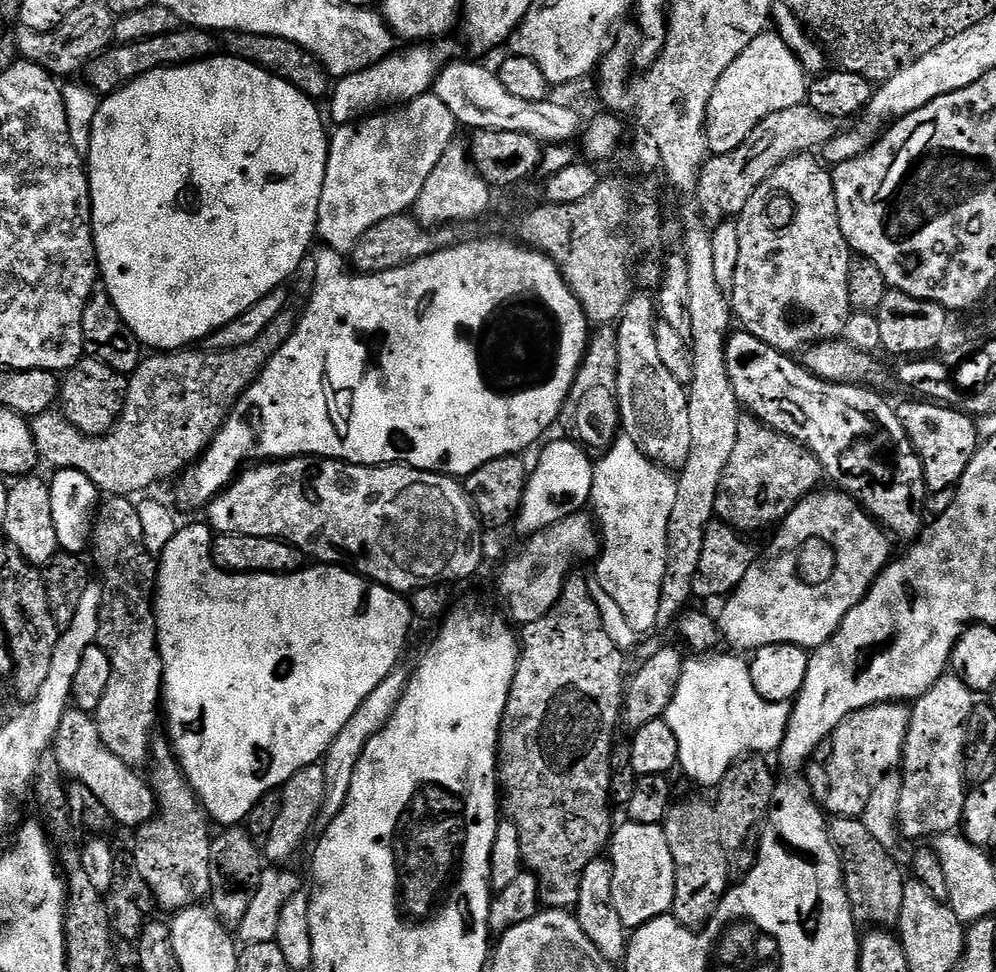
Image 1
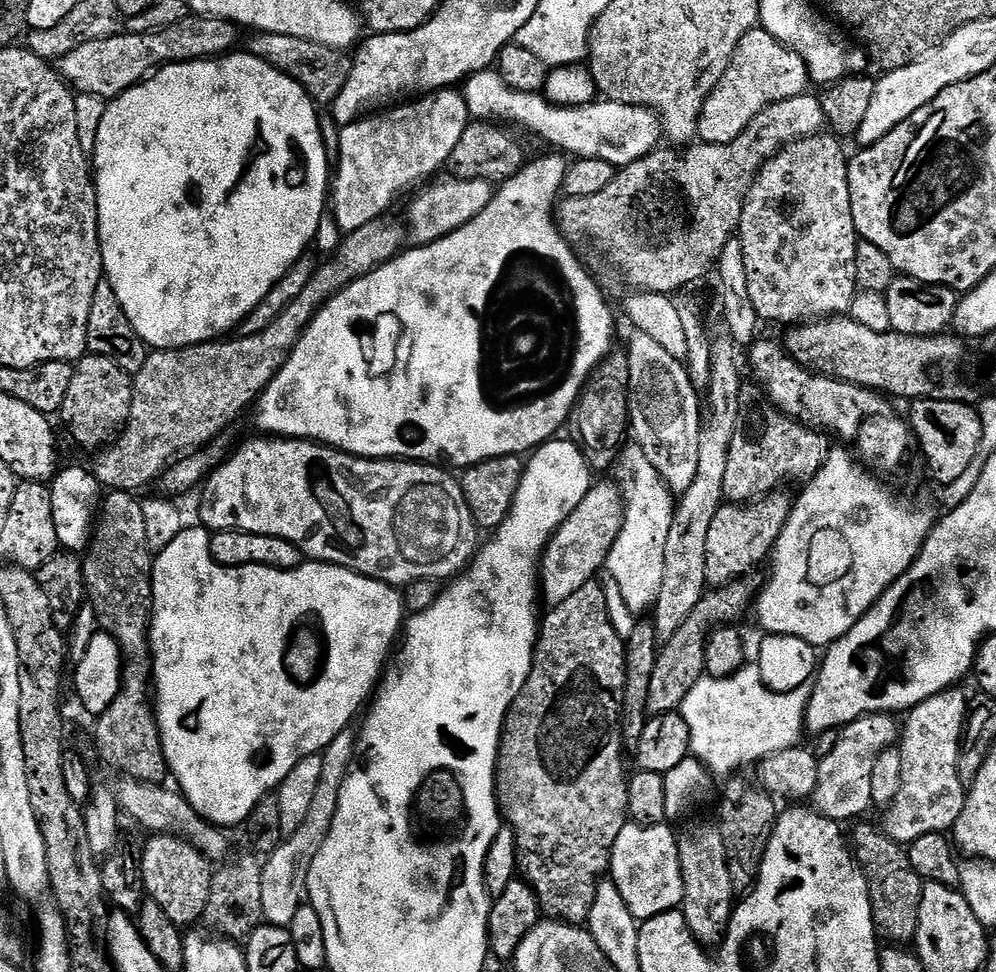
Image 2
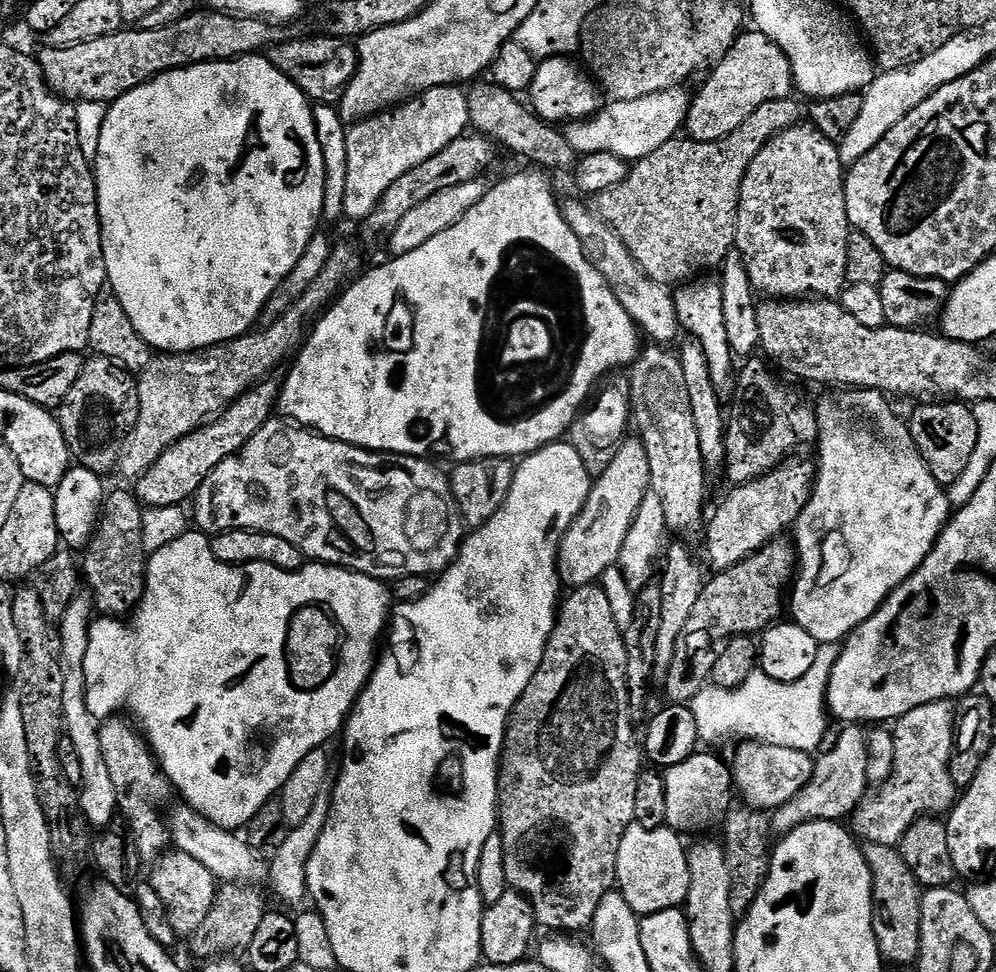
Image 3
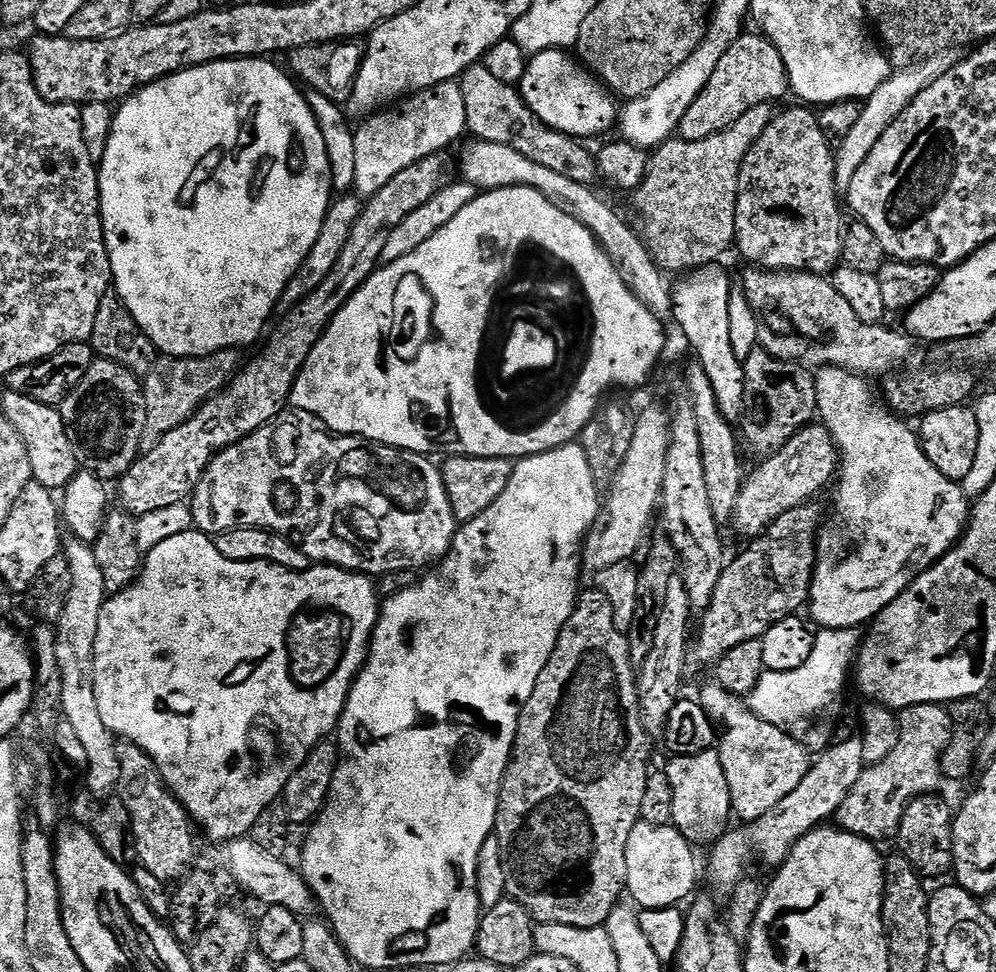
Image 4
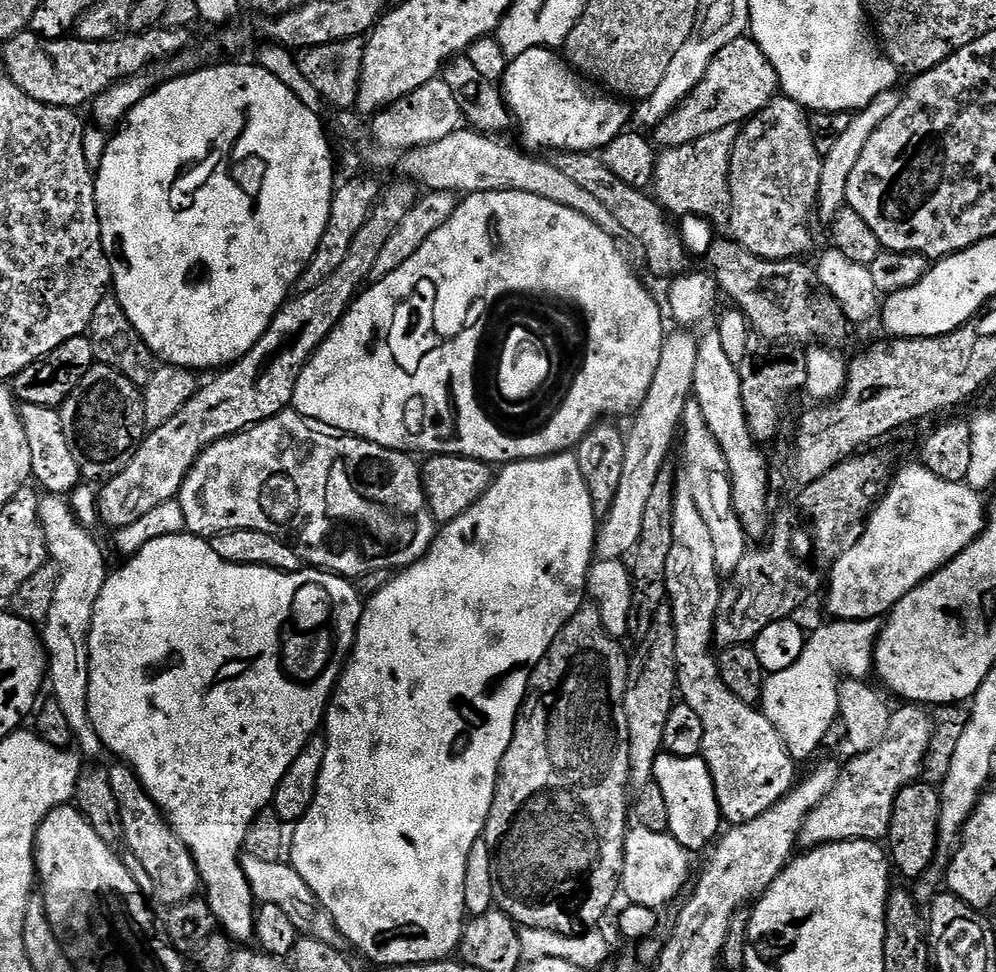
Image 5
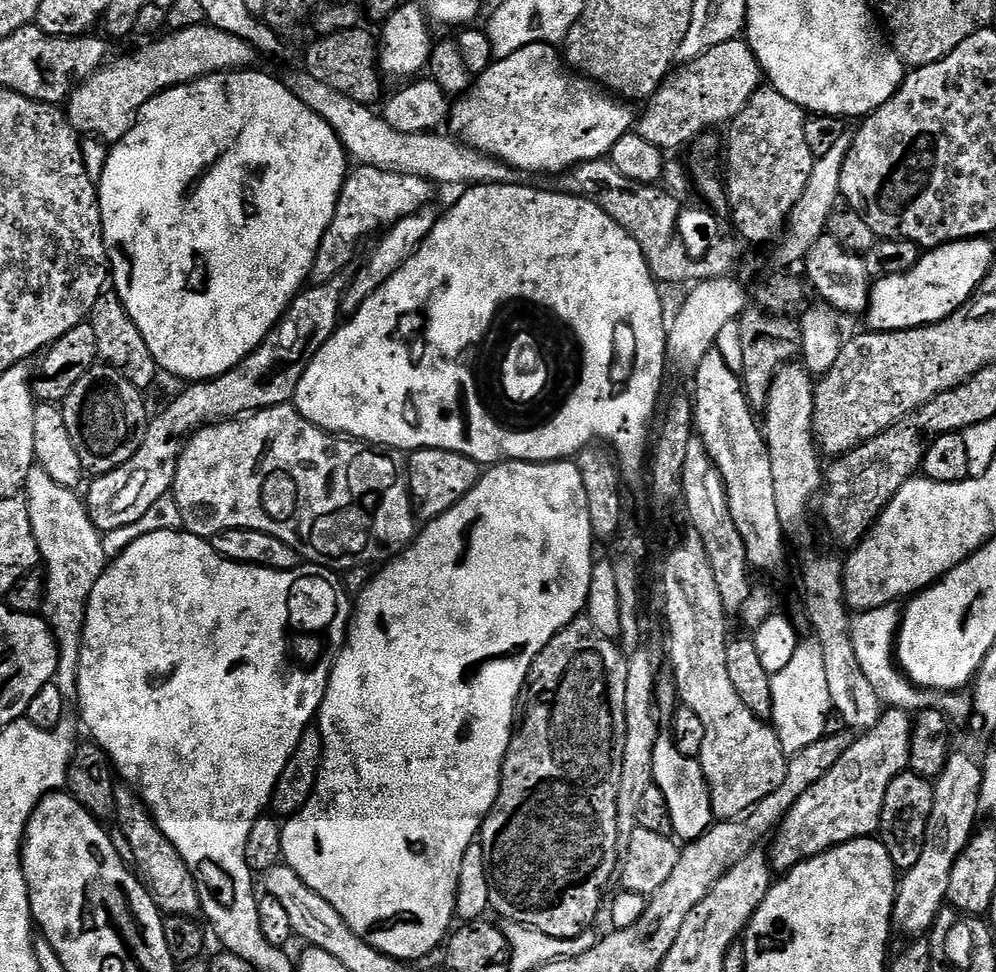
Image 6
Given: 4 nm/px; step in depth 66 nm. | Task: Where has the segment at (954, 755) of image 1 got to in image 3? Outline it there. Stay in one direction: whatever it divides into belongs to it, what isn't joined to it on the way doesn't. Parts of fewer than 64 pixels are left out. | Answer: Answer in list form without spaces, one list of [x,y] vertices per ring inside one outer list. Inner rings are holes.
[[[936,701],[915,707],[895,721],[896,744],[891,776],[884,785],[865,793],[863,800],[850,817],[851,831],[861,841],[897,847],[901,838],[905,836],[906,830],[916,819],[929,814],[938,816],[952,810],[958,798],[958,789],[949,770],[949,760],[954,749],[954,709],[951,701]]]

